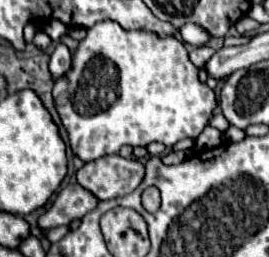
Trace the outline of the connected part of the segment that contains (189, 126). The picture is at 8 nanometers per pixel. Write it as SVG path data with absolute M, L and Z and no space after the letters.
M99 21L87 29L87 37L73 51L71 69L55 79L53 99L69 133L71 151L85 163L119 153L123 145L147 147L159 141L165 147L173 147L181 139L199 137L217 107L215 91L199 81L199 67L191 63L183 41L159 37L153 31L123 29L117 21Z

